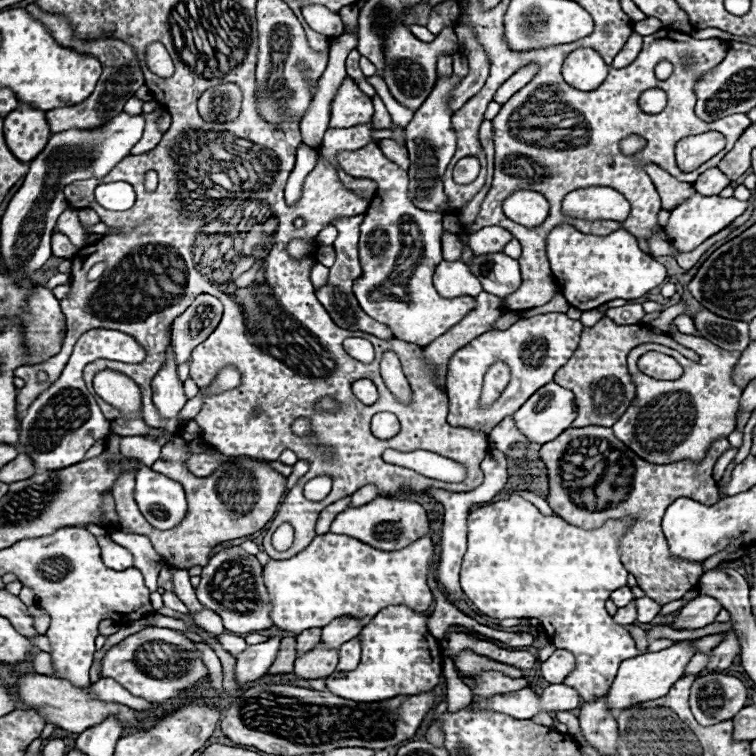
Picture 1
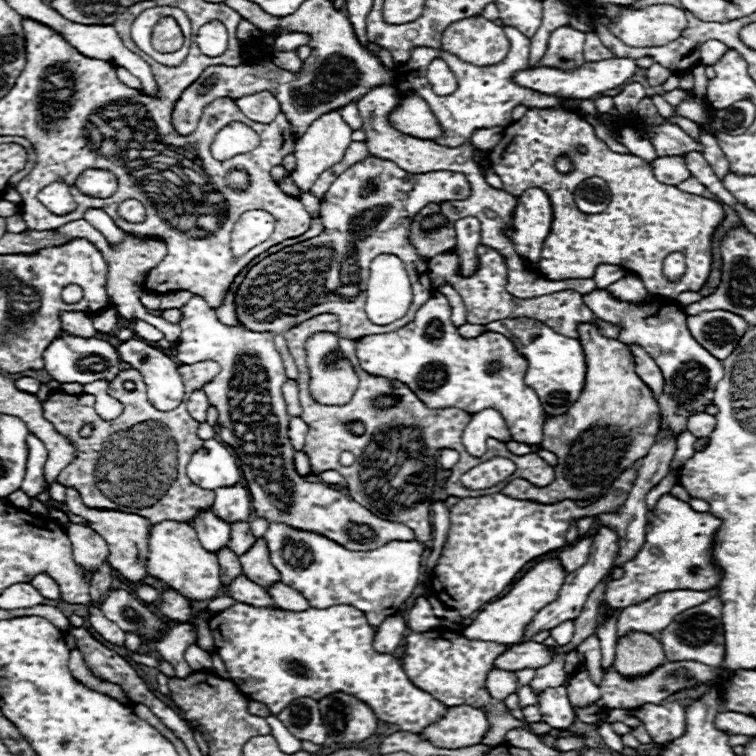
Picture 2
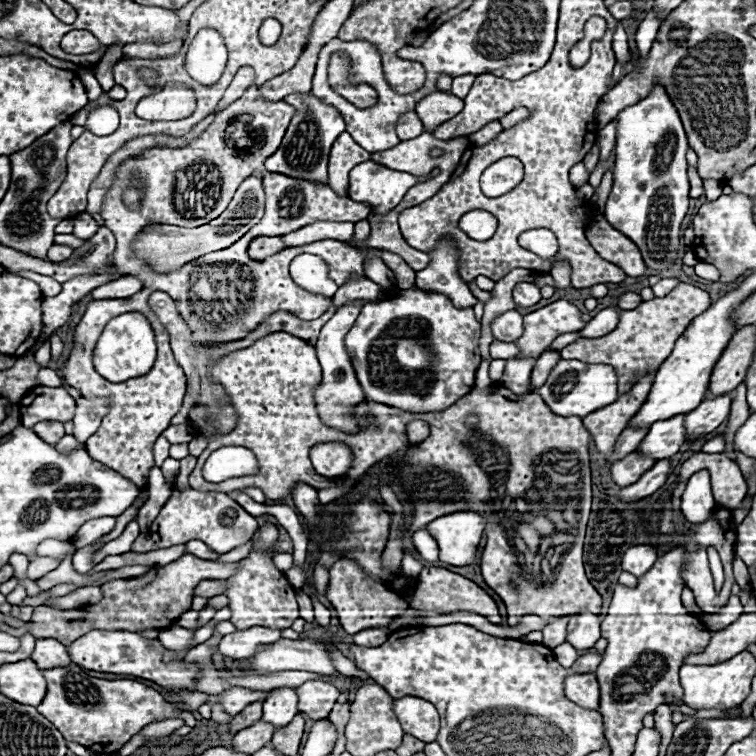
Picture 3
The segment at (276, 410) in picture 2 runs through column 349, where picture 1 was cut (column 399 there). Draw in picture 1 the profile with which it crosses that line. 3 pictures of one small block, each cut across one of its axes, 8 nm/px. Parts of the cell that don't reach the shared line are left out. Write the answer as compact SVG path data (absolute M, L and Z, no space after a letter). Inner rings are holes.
M378 496L372 502L364 504L364 506L356 506L356 508L346 508L344 512L340 512L332 526L330 526L332 534L346 534L350 538L358 538L364 544L370 544L378 550L398 550L404 548L406 544L418 540L418 536L428 532L428 516L426 510L414 502L414 500L406 500L406 498L394 498L394 496Z

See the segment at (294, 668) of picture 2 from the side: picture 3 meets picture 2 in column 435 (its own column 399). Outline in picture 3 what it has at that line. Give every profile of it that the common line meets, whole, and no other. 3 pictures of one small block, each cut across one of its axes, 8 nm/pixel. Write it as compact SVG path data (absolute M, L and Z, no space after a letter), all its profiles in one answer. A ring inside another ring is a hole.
M418 696L396 698L394 714L406 734L412 734L422 742L436 740L436 734L440 728L440 718L438 718L436 708L428 700L418 698Z

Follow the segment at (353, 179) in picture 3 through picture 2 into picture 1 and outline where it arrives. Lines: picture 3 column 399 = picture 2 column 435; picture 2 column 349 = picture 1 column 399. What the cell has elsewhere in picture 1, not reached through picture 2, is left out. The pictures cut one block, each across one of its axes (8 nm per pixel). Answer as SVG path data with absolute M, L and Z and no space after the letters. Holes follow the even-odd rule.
M378 142L338 154L338 164L354 178L370 178L378 184L360 226L362 274L354 280L354 296L362 310L374 320L390 326L396 338L428 346L476 306L474 298L466 296L462 308L458 308L456 302L442 298L432 284L434 270L444 260L440 248L444 214L426 212L412 204L408 198L408 174L382 154Z

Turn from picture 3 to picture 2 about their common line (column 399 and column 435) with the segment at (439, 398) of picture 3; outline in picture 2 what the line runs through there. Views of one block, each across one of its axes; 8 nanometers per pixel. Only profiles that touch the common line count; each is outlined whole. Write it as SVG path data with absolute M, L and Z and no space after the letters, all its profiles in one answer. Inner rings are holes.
M434 292L434 296L416 312L414 320L400 330L356 340L356 352L360 366L366 372L406 384L428 408L452 406L470 414L494 408L506 420L512 440L528 446L542 444L546 412L534 390L524 384L526 358L498 332L462 338L450 320L450 304L440 292Z

